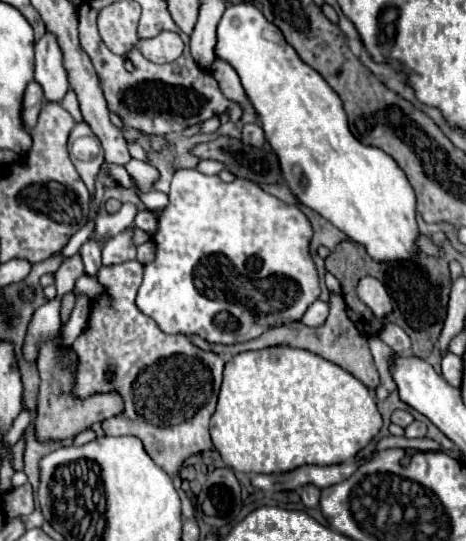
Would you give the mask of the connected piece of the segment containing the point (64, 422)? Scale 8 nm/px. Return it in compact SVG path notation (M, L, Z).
M57 339L43 343L39 359L37 359L37 369L39 369L41 385L39 385L39 401L37 401L35 437L39 441L71 439L71 437L79 435L81 431L89 429L93 423L101 423L123 411L123 401L117 393L93 395L83 401L69 395L69 389L75 379L75 353L71 349L67 349L67 351L57 349Z

